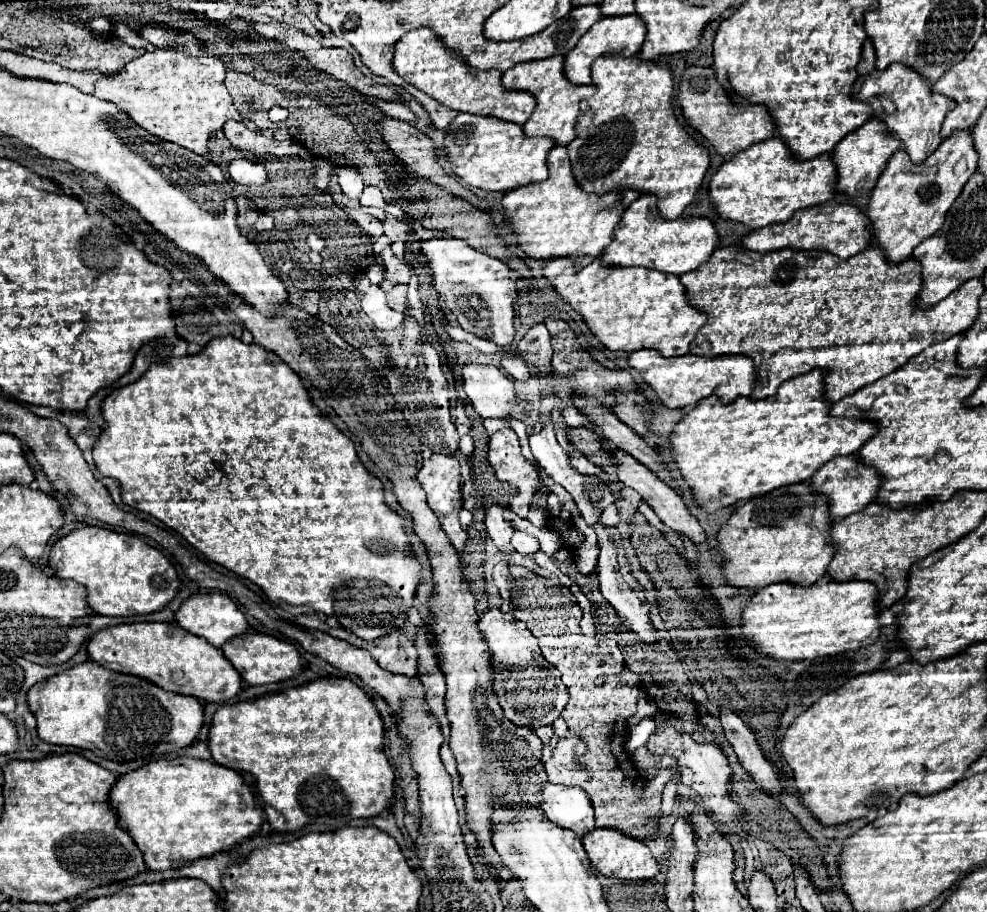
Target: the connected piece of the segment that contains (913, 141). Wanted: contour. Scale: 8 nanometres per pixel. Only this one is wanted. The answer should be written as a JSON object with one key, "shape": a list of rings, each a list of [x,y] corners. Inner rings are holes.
{"shape":[[[892,63],[884,71],[874,69],[872,73],[860,77],[854,95],[872,105],[874,117],[884,121],[890,133],[902,141],[902,147],[908,151],[912,161],[924,161],[936,151],[942,141],[940,127],[944,115],[956,107],[952,99],[932,91],[932,81],[926,81],[926,77],[922,77],[914,67],[904,63]],[[876,95],[880,95],[880,99],[876,99]]]}

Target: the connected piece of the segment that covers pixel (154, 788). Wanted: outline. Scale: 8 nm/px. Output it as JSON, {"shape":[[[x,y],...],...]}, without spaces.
{"shape":[[[162,759],[148,763],[136,771],[122,775],[110,791],[112,807],[118,813],[120,825],[128,829],[134,843],[140,845],[144,863],[152,871],[170,871],[190,865],[200,859],[214,857],[222,851],[230,851],[246,837],[252,837],[264,823],[264,811],[256,801],[250,785],[244,783],[242,775],[230,767],[222,767],[202,759]]]}

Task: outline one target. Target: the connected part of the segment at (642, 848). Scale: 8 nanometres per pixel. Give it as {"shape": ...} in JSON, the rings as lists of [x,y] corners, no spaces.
{"shape":[[[592,829],[582,837],[582,845],[588,853],[588,859],[592,861],[592,865],[606,877],[616,877],[616,879],[636,879],[636,881],[644,881],[644,879],[652,879],[660,867],[656,863],[656,859],[652,857],[650,849],[646,847],[644,841],[622,835],[622,831],[618,829]]]}

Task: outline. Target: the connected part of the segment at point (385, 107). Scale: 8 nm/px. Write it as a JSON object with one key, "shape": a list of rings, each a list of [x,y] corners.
{"shape":[[[368,99],[370,103],[376,103],[386,115],[390,117],[396,117],[398,121],[406,121],[406,123],[416,123],[418,117],[404,105],[404,103],[384,103],[380,99]]]}

